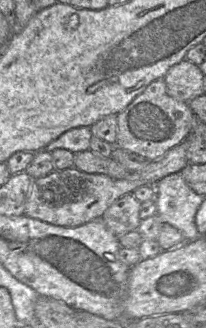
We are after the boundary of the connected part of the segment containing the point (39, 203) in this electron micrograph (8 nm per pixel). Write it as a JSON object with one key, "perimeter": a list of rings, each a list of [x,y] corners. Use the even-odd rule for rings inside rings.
{"perimeter":[[[182,142],[166,151],[158,159],[149,161],[142,170],[131,171],[125,179],[83,172],[74,166],[53,170],[46,176],[33,180],[25,204],[25,215],[56,226],[77,227],[99,219],[104,211],[121,196],[132,194],[142,185],[154,186],[160,179],[181,171],[187,164],[186,142]]]}

